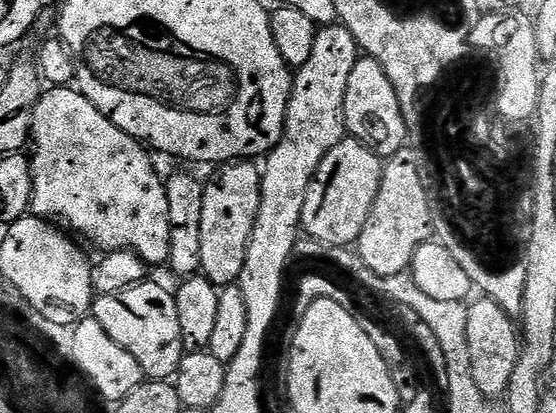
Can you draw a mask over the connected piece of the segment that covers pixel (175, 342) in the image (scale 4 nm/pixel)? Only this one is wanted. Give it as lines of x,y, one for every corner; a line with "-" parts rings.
143,279
137,285
130,285
112,295
97,294
93,298
92,315
96,323
104,327
108,339
124,347
124,351
140,363
143,374
149,380
166,383
177,374
178,364
184,356
180,317
177,315
175,294
150,280

